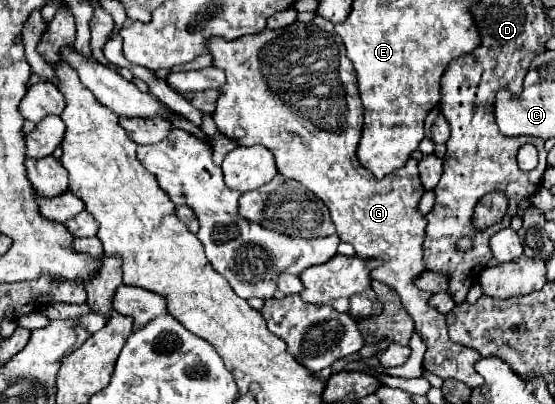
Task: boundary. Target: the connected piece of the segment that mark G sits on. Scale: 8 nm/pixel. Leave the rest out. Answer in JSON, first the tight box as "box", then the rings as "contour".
{"box":[209,16,483,388],"contour":[[[315,16],[309,26],[295,22],[285,30],[263,30],[261,34],[253,34],[249,38],[239,38],[237,42],[227,42],[223,38],[209,40],[209,52],[215,60],[215,66],[225,70],[227,84],[221,88],[221,98],[215,108],[215,124],[221,132],[225,132],[239,146],[255,146],[261,144],[271,150],[277,162],[279,174],[301,182],[305,188],[313,190],[329,208],[331,218],[337,226],[337,234],[343,242],[353,244],[359,258],[381,258],[383,268],[375,268],[371,278],[393,288],[403,308],[413,318],[415,331],[427,341],[427,350],[423,358],[423,370],[441,376],[443,380],[455,378],[469,388],[479,388],[483,378],[475,372],[475,362],[481,358],[477,350],[451,342],[447,336],[445,314],[429,304],[433,292],[419,290],[415,280],[427,270],[423,262],[423,238],[425,238],[425,216],[417,210],[425,188],[419,180],[417,160],[409,160],[403,170],[397,170],[383,180],[373,178],[369,170],[359,166],[355,150],[361,138],[361,100],[357,90],[355,70],[345,56],[345,46],[341,46],[341,38],[337,38],[335,26]]]}

